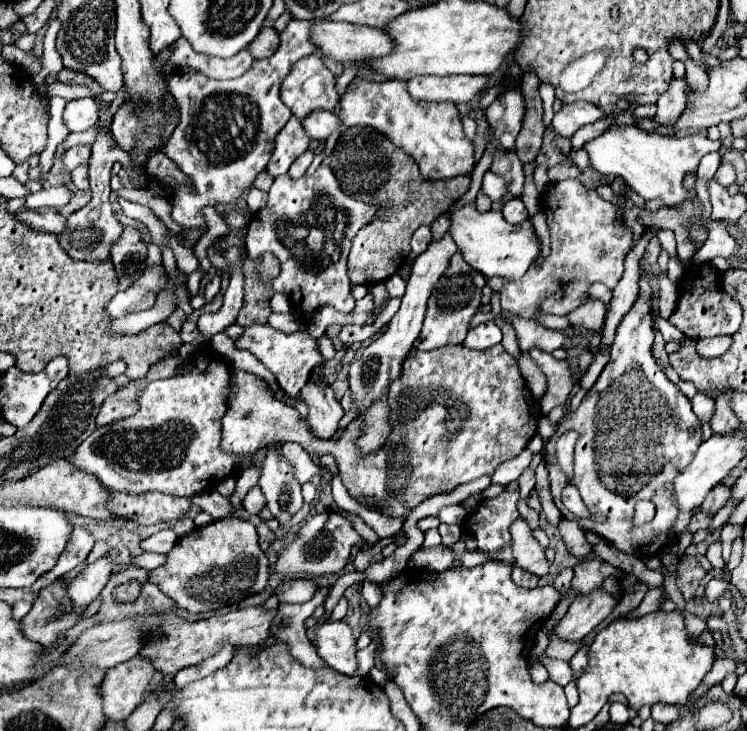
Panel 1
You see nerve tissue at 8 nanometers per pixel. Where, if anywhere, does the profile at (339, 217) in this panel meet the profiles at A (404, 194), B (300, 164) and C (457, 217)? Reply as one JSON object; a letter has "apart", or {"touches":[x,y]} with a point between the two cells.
{"A":{"touches":[345,190]},"B":{"touches":[294,178]},"C":"apart"}

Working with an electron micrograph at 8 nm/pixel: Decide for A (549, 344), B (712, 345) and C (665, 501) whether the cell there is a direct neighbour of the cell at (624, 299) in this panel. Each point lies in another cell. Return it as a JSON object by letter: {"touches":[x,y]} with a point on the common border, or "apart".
{"A":"apart","B":"apart","C":{"touches":[628,310]}}

